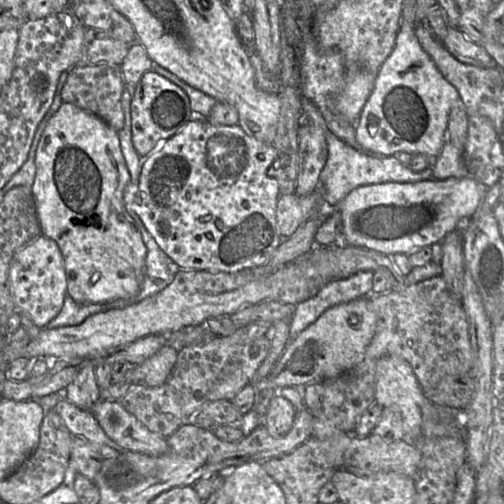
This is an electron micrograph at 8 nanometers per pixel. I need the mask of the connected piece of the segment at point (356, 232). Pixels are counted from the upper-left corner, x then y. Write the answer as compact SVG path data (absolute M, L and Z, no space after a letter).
M470 175L417 183L389 182L360 186L352 190L335 207L342 216L343 230L339 242L346 246L365 248L388 256L397 253L408 255L416 249L442 242L449 233L458 229L464 221L476 213L485 191L486 188Z

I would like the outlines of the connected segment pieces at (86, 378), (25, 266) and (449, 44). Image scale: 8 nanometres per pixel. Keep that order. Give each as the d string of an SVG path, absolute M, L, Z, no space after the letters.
M84 364L62 395L78 408L91 411L95 404L103 399L102 390L96 381L94 364Z
M40 235L22 247L11 260L8 278L16 308L26 313L36 327L45 328L58 315L67 296L64 260L57 243Z
M449 27L442 45L462 63L483 68L498 66L482 46L470 40L459 29Z

